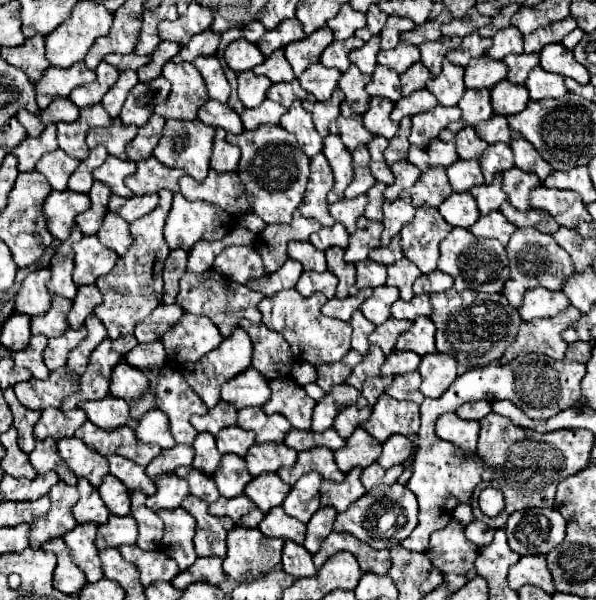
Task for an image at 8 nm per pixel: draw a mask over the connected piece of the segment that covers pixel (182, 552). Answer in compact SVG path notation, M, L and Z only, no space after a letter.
M184 508L158 510L156 514L164 520L162 550L178 562L180 570L186 570L198 558L192 542L196 532L196 520Z

